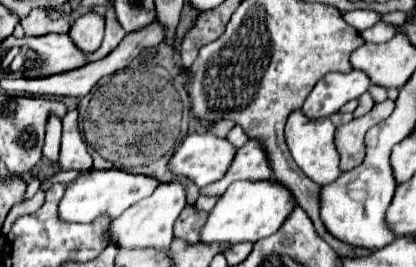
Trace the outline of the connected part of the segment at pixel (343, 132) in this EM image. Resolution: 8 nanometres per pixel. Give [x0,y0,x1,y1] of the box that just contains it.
[336,100,394,170]

